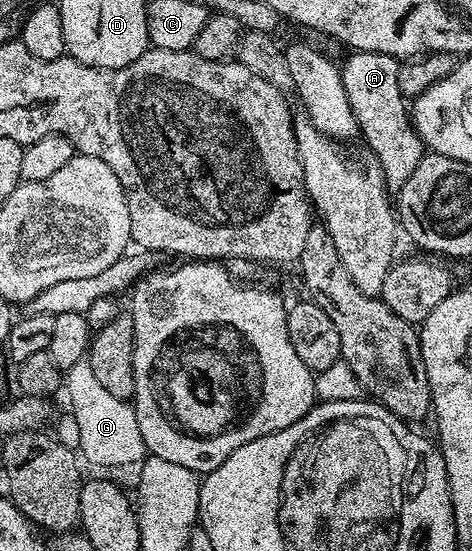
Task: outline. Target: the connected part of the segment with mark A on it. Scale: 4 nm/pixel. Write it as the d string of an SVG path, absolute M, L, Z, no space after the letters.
M360 50L348 53L347 63L342 63L343 83L345 84L345 96L349 96L349 108L353 108L353 116L359 125L361 138L367 141L371 149L370 157L378 163L381 172L384 173L385 184L388 191L397 192L405 188L405 180L413 176L417 164L421 164L425 153L423 141L411 121L408 99L403 97L400 86L397 84L397 72L400 59L382 54L381 52L361 52Z

